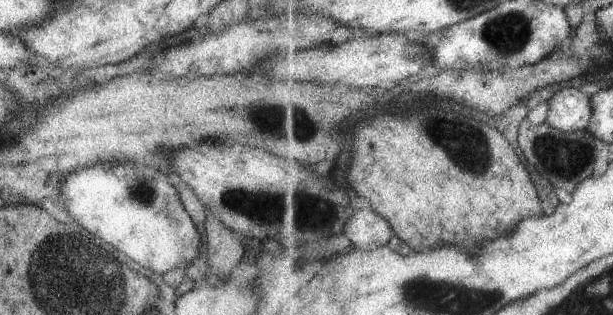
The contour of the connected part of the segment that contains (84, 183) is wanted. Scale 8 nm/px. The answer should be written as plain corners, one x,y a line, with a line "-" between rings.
108,161
68,173
58,191
64,197
68,213
84,229
156,273
168,273
176,267
188,268
199,257
200,231
167,173
138,163

